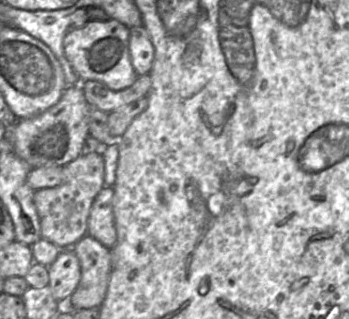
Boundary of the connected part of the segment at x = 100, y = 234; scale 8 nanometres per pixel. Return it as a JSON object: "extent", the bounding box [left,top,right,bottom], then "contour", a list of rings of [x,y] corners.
{"extent":[87,187,117,250],"contour":[[[103,187],[90,209],[87,234],[111,250],[117,241],[113,212],[113,187]]]}

